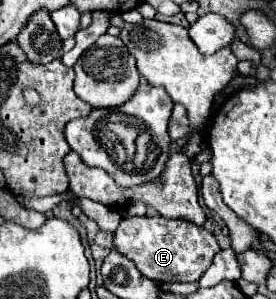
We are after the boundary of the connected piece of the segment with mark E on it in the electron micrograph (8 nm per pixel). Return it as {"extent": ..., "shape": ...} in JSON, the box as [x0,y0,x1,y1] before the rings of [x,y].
{"extent":[113,215,219,283],"shape":[[[161,215],[123,219],[115,231],[113,243],[121,255],[135,261],[141,275],[163,283],[197,281],[201,271],[209,267],[209,261],[219,251],[215,235],[205,227],[197,227],[181,219],[165,219]]]}

